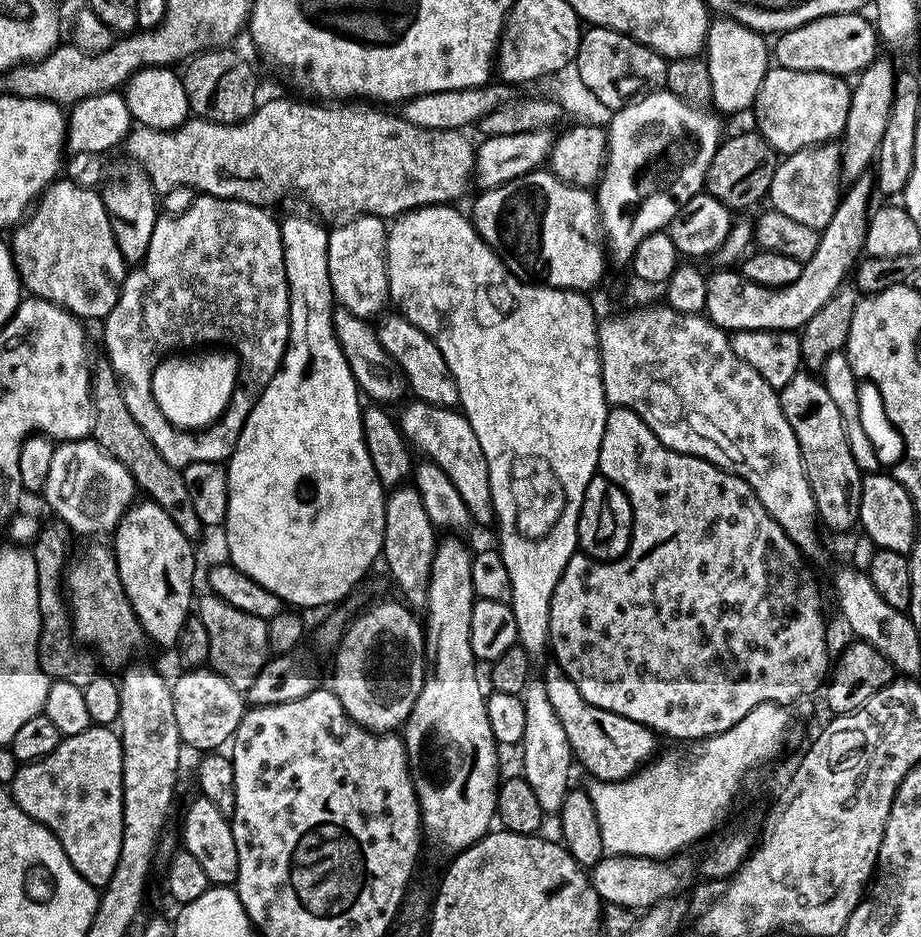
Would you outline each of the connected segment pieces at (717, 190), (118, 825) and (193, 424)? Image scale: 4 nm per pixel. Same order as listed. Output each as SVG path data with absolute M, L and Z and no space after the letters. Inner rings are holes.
M755 130L729 135L721 143L708 167L704 188L709 196L718 198L730 210L752 208L768 194L770 182L774 182L774 170L778 163L778 153L768 145L766 138Z
M93 726L82 730L82 734L65 736L50 754L41 760L19 765L10 785L12 801L31 820L45 824L58 838L66 858L97 890L102 890L118 866L118 853L122 851L122 746L119 735L111 727Z
M192 350L187 354L173 354L164 357L152 375L152 393L154 402L162 414L174 426L185 430L209 428L226 410L232 392L236 389L240 375L240 361L235 352L231 350Z

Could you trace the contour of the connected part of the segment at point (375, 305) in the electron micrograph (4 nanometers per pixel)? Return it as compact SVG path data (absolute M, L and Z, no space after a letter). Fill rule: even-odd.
M356 214L340 223L344 222L345 224L338 225L336 229L333 227L328 234L328 261L330 262L330 286L332 287L332 295L335 303L341 307L344 307L346 310L350 310L350 314L361 316L363 320L371 321L373 319L372 316L377 315L376 317L379 317L381 313L385 311L383 308L386 306L389 307L390 304L390 297L388 294L388 259L384 257L386 254L386 246L388 245L388 228L386 227L385 221L379 216L365 216L363 214Z

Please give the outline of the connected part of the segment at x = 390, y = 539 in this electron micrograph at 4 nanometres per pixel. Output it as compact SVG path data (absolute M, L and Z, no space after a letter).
M401 486L391 489L384 502L384 546L382 564L388 567L396 588L401 592L403 603L413 610L420 610L428 602L428 583L434 562L438 530L426 514L422 494L414 486Z

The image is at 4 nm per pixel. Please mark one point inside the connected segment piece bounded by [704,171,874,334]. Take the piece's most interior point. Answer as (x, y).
(736, 304)

